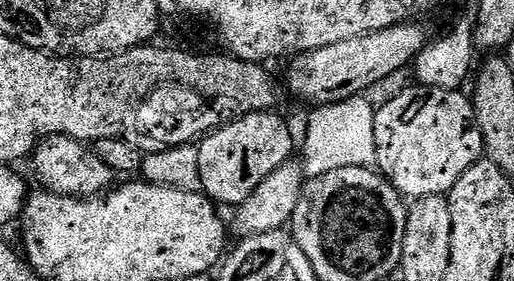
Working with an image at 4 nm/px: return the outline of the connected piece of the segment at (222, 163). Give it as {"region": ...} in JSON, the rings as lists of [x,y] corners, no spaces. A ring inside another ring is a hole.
{"region":[[[264,112],[262,114],[246,114],[244,118],[236,118],[234,122],[228,122],[227,125],[219,127],[210,136],[202,139],[199,146],[199,171],[203,181],[202,189],[208,198],[216,204],[222,204],[224,207],[238,208],[243,203],[248,202],[261,188],[269,176],[288,165],[292,161],[291,153],[296,153],[297,142],[291,135],[291,130],[287,127],[287,122],[283,118],[278,118],[278,113]]]}

